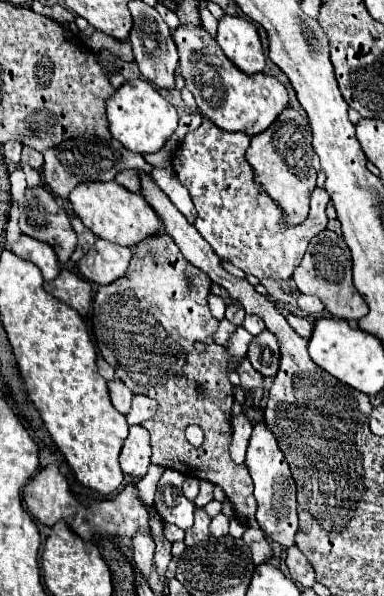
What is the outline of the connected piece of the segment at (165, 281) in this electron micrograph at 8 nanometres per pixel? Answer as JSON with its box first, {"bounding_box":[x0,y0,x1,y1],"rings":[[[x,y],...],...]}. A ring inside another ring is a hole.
{"bounding_box":[93,234,273,564],"rings":[[[153,234],[141,244],[135,246],[135,256],[133,262],[129,264],[129,272],[115,282],[107,286],[99,286],[95,300],[93,300],[93,336],[97,340],[97,348],[101,356],[115,368],[115,376],[129,386],[133,394],[145,394],[151,396],[159,402],[157,414],[147,420],[143,426],[151,434],[151,448],[153,448],[153,464],[165,466],[179,470],[185,476],[193,478],[205,478],[217,486],[223,488],[227,500],[233,504],[233,514],[235,518],[245,526],[243,542],[251,548],[253,552],[253,562],[265,564],[273,558],[273,550],[269,540],[265,538],[265,532],[255,520],[257,512],[257,502],[253,498],[253,482],[247,472],[245,464],[235,464],[229,456],[229,446],[231,446],[231,408],[235,402],[235,386],[229,382],[229,352],[227,348],[219,346],[213,342],[213,334],[217,332],[219,320],[213,318],[209,306],[207,306],[207,296],[209,296],[209,276],[195,268],[177,248],[171,236],[167,234]],[[201,340],[207,344],[207,352],[199,354],[193,348],[193,342]],[[203,384],[207,394],[203,398],[197,396],[197,386]],[[189,424],[199,424],[205,442],[201,448],[195,448],[193,444],[187,442],[185,438],[185,428]]]}

